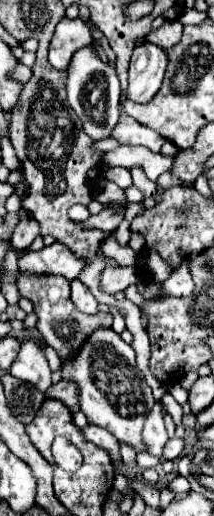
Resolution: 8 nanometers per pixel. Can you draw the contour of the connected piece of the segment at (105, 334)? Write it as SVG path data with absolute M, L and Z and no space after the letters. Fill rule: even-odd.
M99 329L87 339L75 359L63 363L61 373L63 379L75 381L79 385L81 411L85 413L89 425L111 431L121 443L131 445L137 453L145 451L141 431L149 409L155 405L155 399L151 395L151 387L135 363L135 351L131 345L127 345L113 329Z

